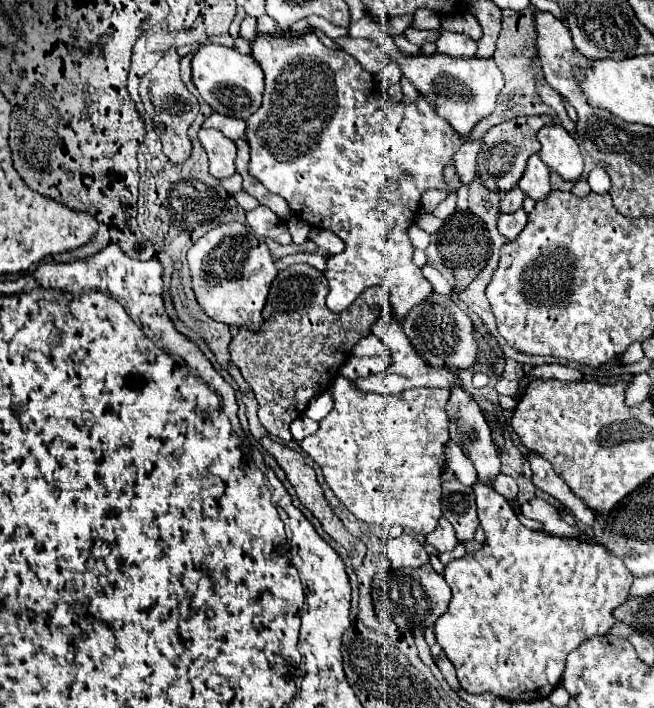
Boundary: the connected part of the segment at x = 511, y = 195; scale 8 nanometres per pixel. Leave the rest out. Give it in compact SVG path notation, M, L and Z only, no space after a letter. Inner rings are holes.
M514 187L512 191L508 191L502 201L500 201L500 213L514 213L518 209L522 209L522 201L524 201L524 193Z

